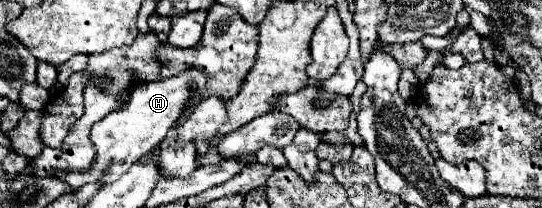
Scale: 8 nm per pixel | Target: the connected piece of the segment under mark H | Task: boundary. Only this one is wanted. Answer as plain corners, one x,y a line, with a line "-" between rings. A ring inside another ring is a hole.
186,68
184,72
164,78
160,82
144,82
134,87
134,90
130,91
130,100
124,110
112,112
92,126
92,142
98,146
92,168
86,172
60,172
56,176
64,178
64,182
76,188
90,182
116,182
132,166
132,162
136,162
136,158
140,158
142,154
152,150
152,146
158,146
164,140
168,130
188,110
194,90
204,88
206,82
208,76
204,72
200,72
198,68

